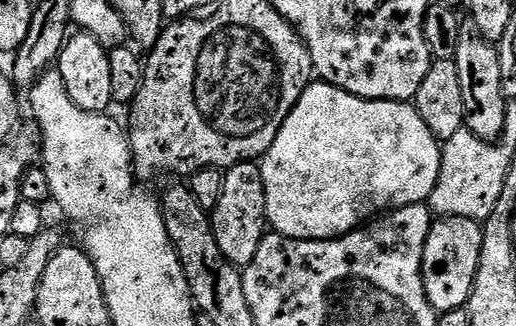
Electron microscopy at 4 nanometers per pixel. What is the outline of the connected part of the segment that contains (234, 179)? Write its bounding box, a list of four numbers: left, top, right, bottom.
[210,162,266,266]

